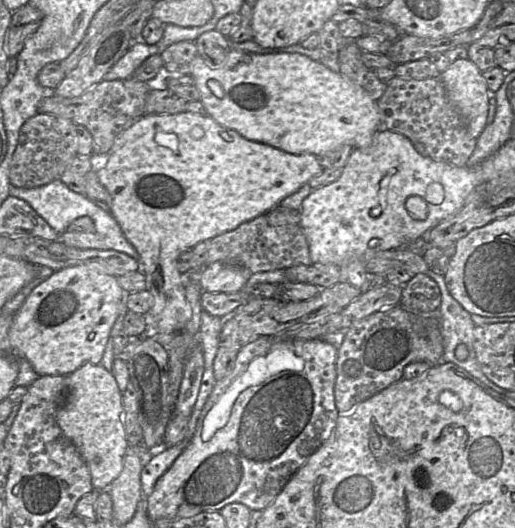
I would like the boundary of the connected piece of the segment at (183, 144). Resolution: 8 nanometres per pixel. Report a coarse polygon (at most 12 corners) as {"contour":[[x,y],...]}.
{"contour":[[144,115],[95,173],[185,365],[179,255],[322,170],[209,115]]}

